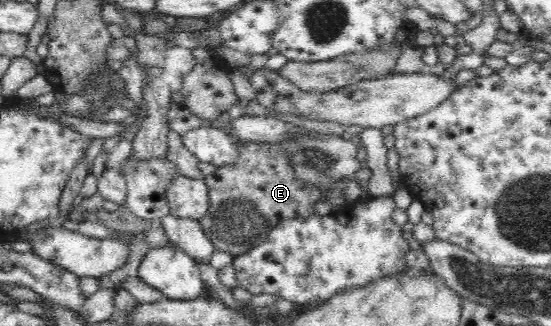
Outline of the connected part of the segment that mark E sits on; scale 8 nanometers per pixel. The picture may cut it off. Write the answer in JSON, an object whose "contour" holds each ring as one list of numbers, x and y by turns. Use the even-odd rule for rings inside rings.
{"contour":[[235,131,226,133,237,144,237,158,232,164,220,166,214,173,204,177,209,189,209,210,198,223,216,250,236,256,246,253,252,246,263,244,272,228,280,223,314,216,316,201,322,199,323,192,311,182,304,182,298,177,291,163,290,150,284,150,282,146,272,142,243,141,234,135]]}

